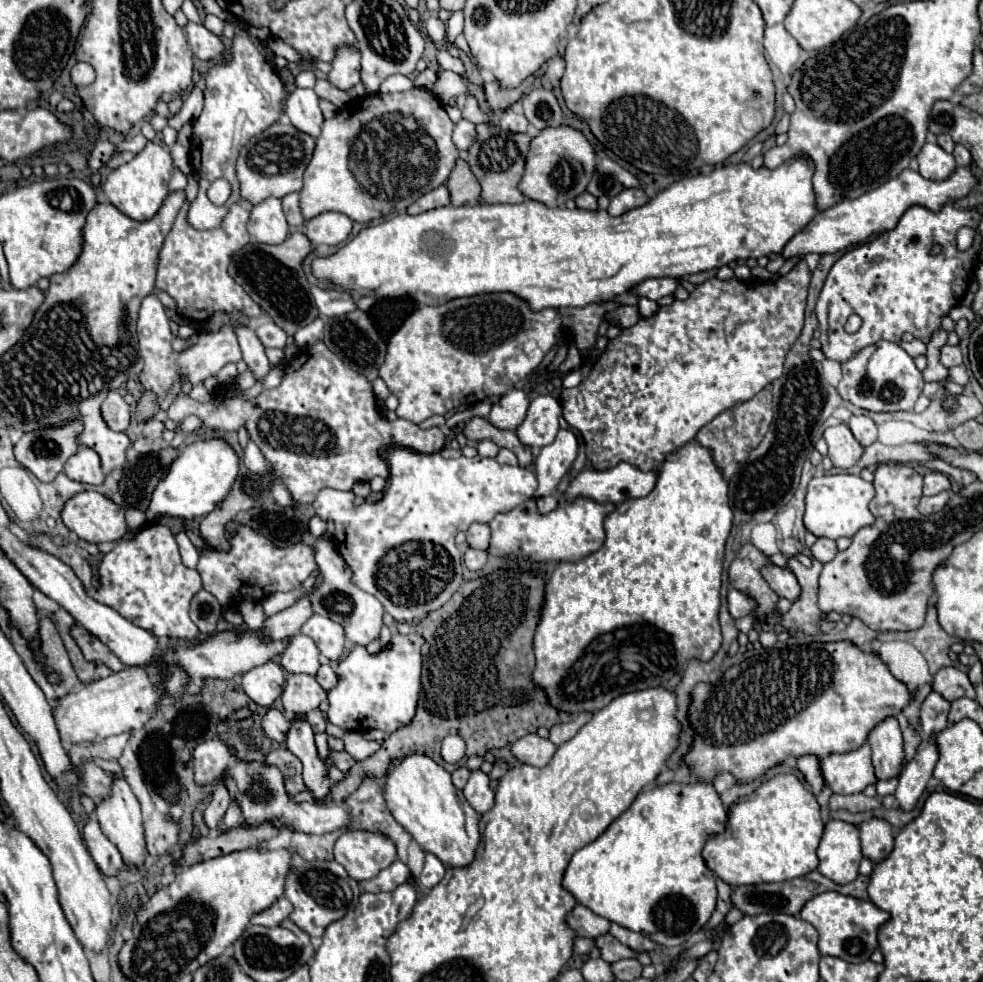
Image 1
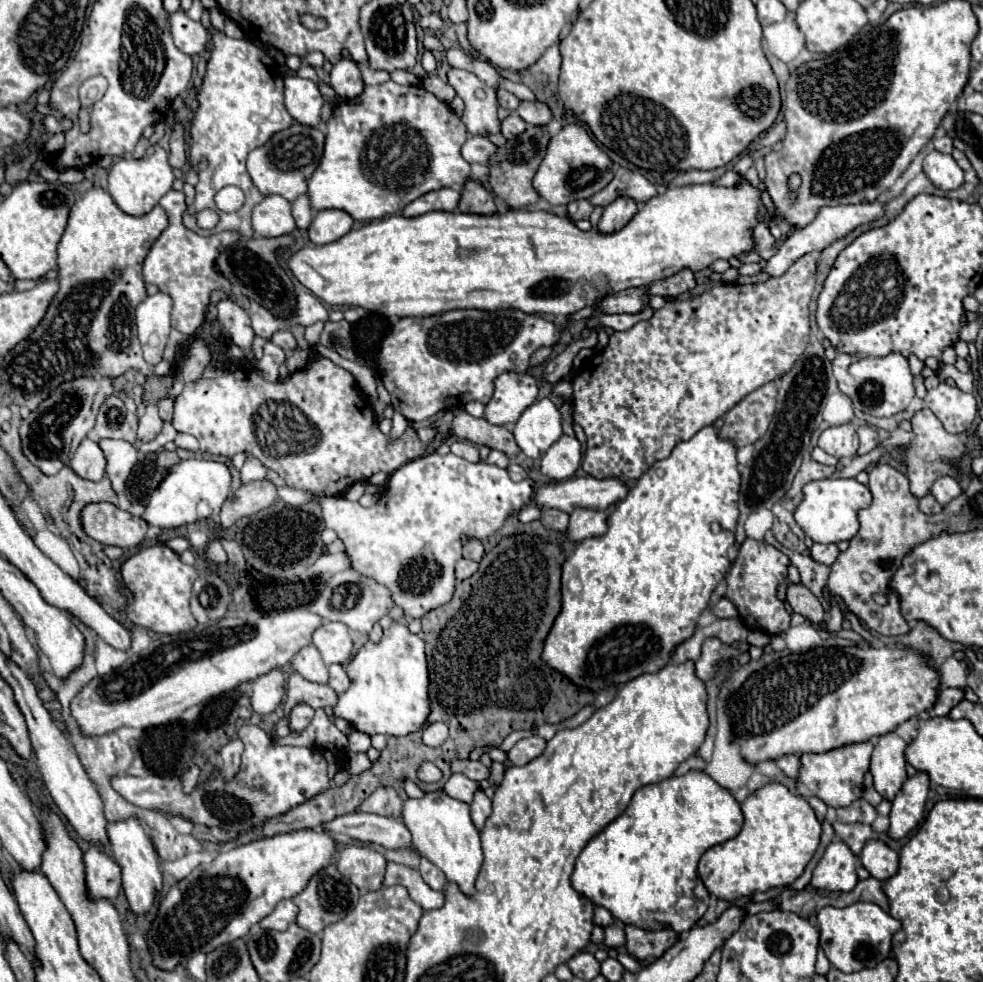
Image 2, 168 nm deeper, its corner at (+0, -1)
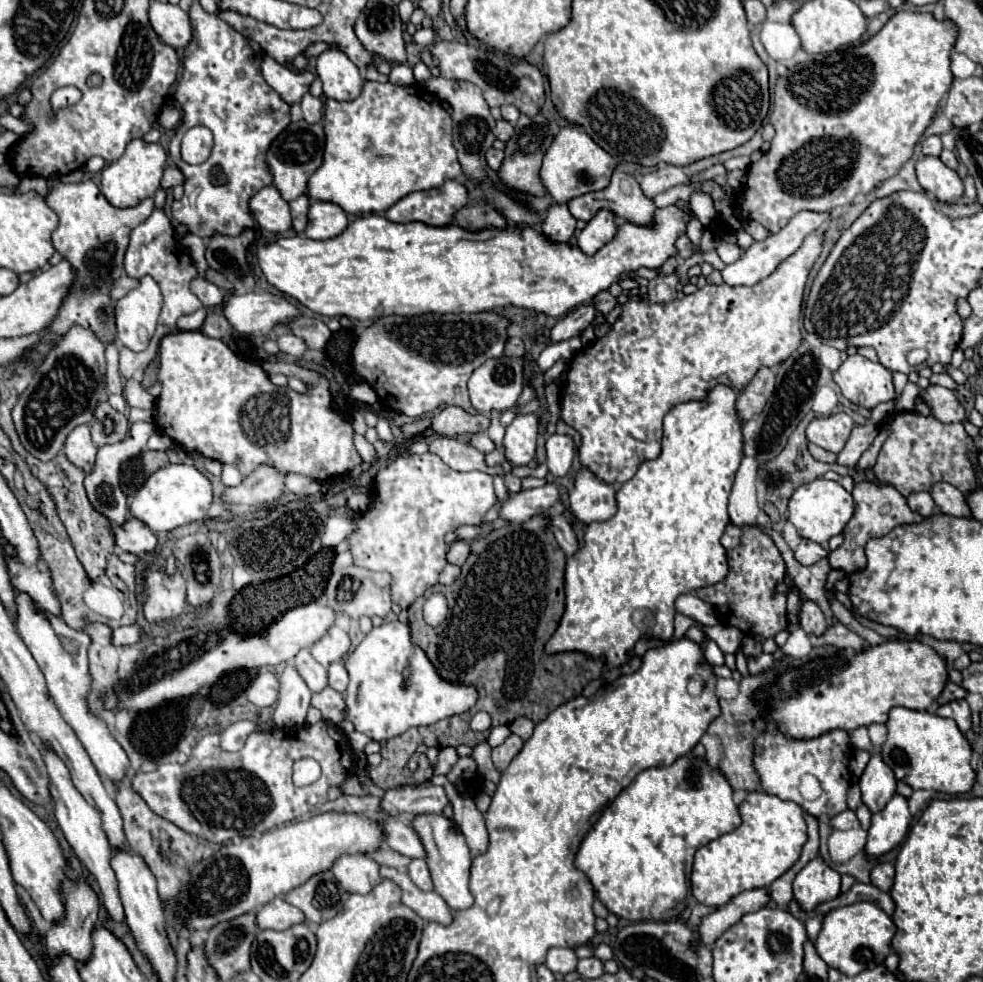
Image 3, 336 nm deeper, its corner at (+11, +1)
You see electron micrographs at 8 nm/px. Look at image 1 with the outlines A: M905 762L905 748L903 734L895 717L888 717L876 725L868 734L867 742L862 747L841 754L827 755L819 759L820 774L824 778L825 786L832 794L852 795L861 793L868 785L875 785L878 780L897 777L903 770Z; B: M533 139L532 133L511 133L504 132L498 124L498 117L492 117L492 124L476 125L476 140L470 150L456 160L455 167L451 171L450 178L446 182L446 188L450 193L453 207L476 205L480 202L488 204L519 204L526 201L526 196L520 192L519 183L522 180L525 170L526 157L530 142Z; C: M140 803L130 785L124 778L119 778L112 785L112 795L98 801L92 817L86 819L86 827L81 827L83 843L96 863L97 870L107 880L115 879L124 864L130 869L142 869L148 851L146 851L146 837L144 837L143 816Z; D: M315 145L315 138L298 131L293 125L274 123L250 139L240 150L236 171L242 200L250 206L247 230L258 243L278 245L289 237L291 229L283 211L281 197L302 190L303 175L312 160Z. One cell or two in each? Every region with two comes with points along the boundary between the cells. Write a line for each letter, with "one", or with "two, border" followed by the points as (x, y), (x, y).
A: two, border (867, 741), (870, 748), (873, 771), (879, 779)
B: two, border (465, 157), (471, 172), (480, 185), (482, 201)
C: two, border (94, 816), (101, 832), (115, 846), (124, 863)
D: two, border (280, 198), (278, 196), (268, 196), (250, 206)

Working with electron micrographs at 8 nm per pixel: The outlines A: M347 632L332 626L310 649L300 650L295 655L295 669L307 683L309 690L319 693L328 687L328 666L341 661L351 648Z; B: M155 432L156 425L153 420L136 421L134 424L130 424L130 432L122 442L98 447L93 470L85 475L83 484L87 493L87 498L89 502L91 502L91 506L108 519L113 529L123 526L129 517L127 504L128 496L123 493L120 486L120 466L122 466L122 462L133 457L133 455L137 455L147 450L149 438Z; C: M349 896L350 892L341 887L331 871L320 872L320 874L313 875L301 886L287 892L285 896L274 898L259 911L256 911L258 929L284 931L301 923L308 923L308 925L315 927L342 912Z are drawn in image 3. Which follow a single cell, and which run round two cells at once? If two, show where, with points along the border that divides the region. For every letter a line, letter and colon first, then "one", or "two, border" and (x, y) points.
A: two, border (310, 649), (310, 653), (322, 665), (327, 667)
B: one
C: two, border (281, 897), (295, 905), (304, 914), (306, 922)

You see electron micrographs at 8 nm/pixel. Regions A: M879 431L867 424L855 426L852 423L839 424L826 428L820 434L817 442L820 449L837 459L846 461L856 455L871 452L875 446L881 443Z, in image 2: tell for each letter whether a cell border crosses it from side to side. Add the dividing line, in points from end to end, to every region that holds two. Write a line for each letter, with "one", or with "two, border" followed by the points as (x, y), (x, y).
A: two, border (856, 426), (855, 432), (858, 439), (857, 454)

